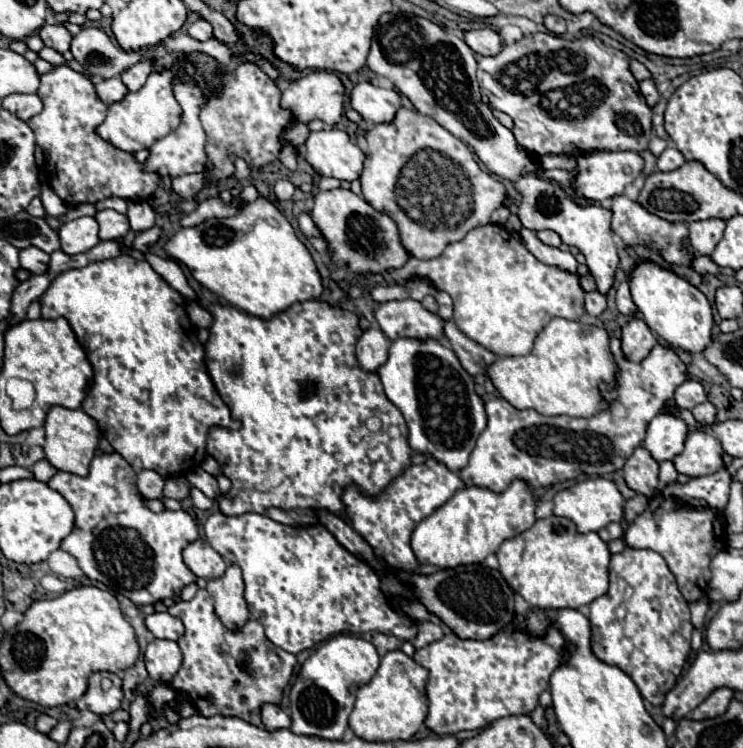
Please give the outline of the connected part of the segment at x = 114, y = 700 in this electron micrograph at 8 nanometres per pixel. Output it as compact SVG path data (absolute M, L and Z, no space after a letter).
M96 672L90 676L86 694L78 700L78 710L90 708L96 716L106 716L118 710L120 700L122 700L122 680L110 672Z

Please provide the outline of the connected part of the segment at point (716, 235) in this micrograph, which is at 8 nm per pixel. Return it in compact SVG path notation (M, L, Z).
M700 220L700 222L688 224L690 248L694 252L710 256L712 248L716 248L716 244L720 242L724 234L724 226L726 224L722 220Z

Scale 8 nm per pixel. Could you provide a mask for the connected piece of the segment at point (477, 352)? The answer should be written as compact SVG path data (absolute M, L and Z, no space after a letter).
M452 320L444 322L444 334L446 334L452 350L456 352L462 368L468 374L476 376L476 374L484 372L486 366L490 366L496 360L496 356L490 350L486 350L484 346L470 340L466 334L462 334Z

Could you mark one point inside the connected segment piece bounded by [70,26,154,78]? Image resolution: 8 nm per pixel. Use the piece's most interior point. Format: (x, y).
(91, 46)

